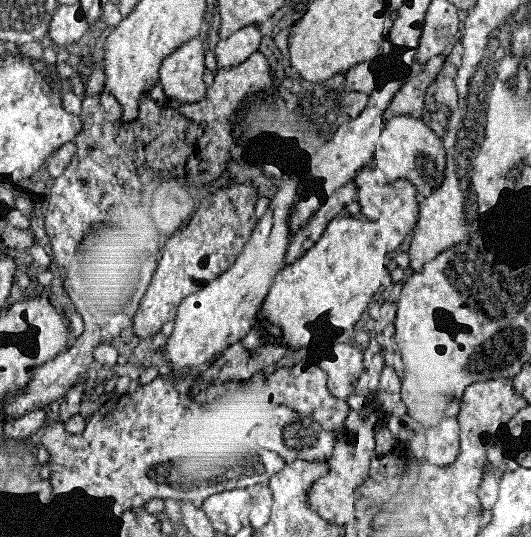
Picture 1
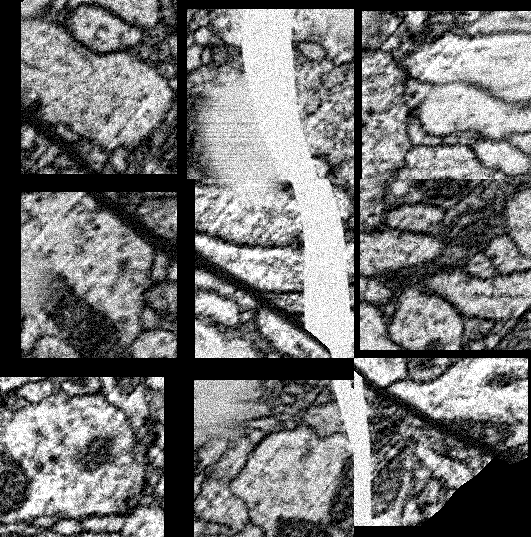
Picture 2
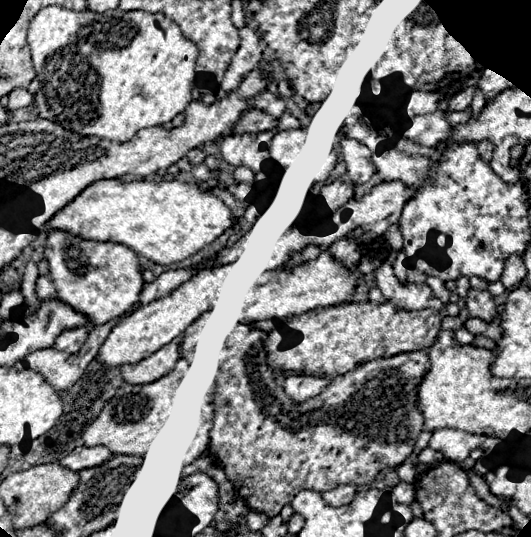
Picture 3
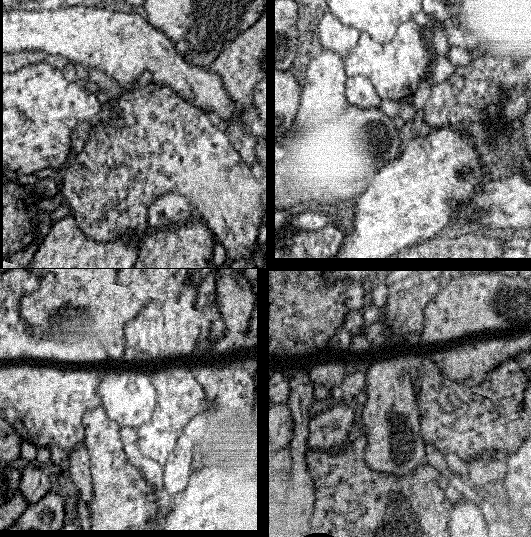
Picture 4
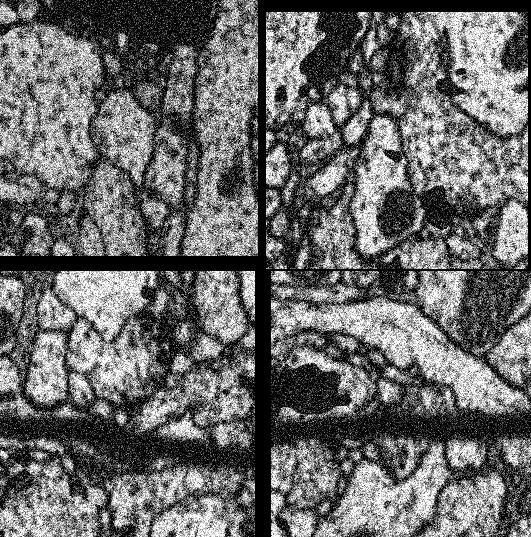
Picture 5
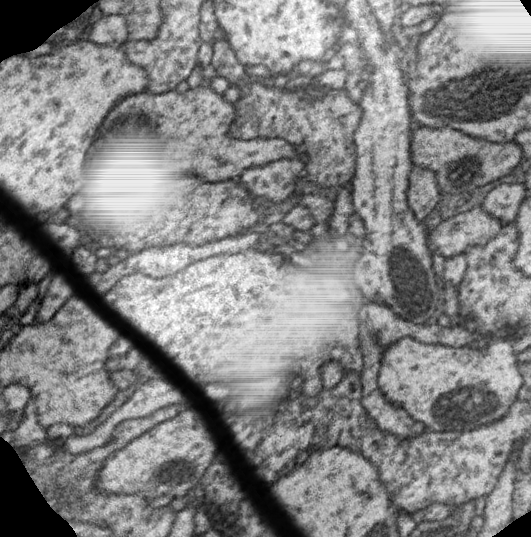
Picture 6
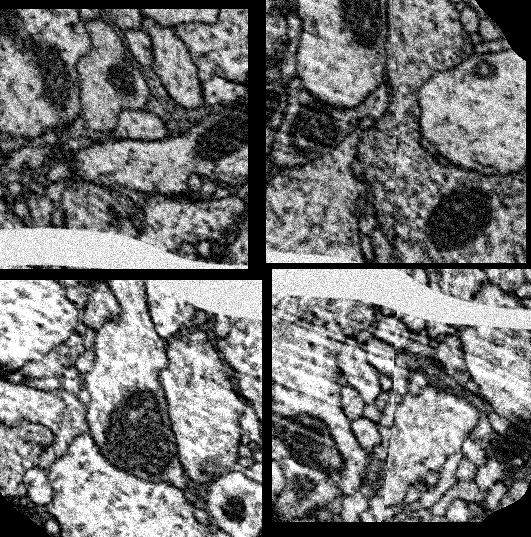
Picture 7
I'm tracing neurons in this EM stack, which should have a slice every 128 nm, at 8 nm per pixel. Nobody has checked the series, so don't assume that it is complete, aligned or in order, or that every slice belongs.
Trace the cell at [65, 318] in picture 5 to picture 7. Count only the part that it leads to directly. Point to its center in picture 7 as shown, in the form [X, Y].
[139, 43]

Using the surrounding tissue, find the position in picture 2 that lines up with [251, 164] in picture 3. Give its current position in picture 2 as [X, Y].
[240, 350]

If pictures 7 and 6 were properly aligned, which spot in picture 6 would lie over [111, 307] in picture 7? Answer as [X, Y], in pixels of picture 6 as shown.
[275, 128]

